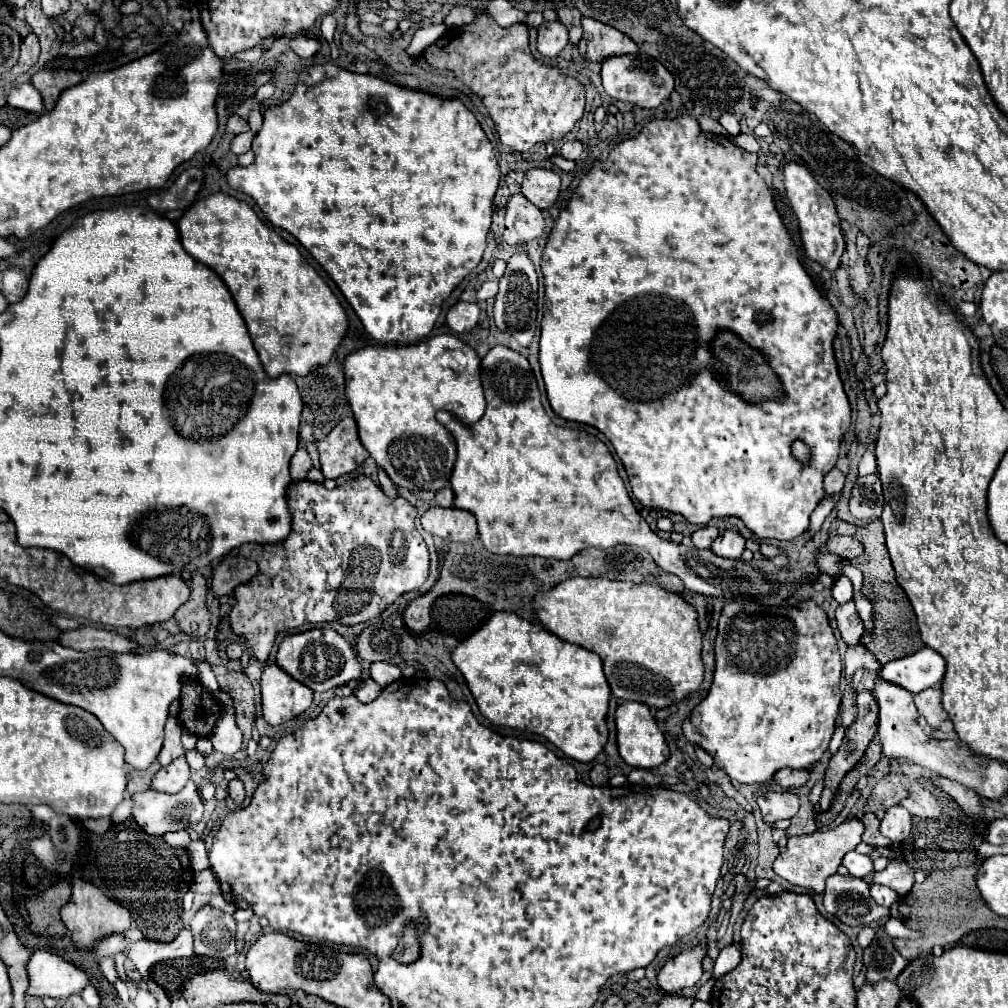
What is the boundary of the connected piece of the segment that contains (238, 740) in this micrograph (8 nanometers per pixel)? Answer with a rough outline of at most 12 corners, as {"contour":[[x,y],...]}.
{"contour":[[216,693],[222,717],[212,731],[212,745],[224,755],[242,747],[242,731],[234,723],[232,699]]}

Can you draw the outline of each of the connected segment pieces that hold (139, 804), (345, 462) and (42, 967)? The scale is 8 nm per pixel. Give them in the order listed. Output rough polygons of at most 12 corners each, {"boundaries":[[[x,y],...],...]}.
{"boundaries":[[[194,781],[180,793],[138,791],[134,821],[154,837],[204,817]],[[342,419],[318,441],[326,479],[352,473],[368,459],[356,421]],[[50,951],[28,961],[34,997],[68,997],[88,985],[84,969]]]}

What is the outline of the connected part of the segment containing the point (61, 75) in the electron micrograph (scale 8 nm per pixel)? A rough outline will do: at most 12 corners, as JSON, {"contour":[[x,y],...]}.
{"contour":[[38,71],[30,83],[40,91],[46,111],[60,93],[82,77],[76,71]]}

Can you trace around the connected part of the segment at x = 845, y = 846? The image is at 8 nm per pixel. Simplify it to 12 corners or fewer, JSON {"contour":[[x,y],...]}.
{"contour":[[864,823],[788,837],[774,873],[822,893]]}

